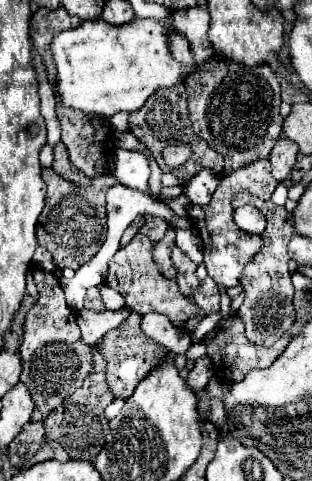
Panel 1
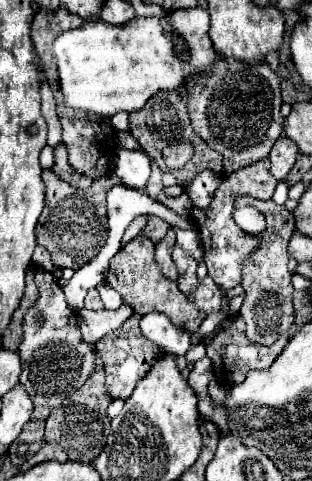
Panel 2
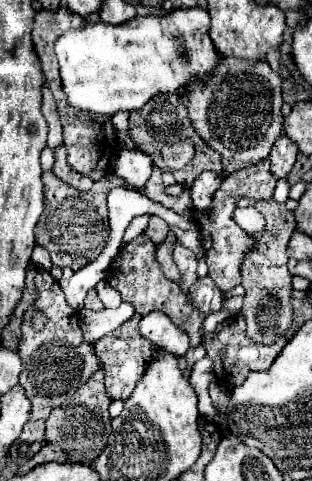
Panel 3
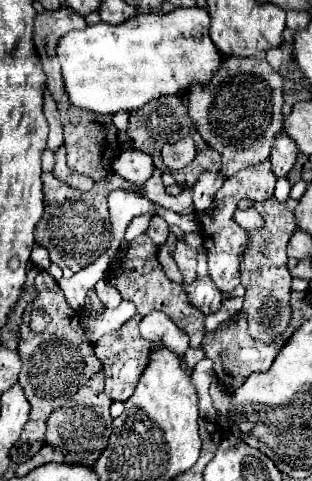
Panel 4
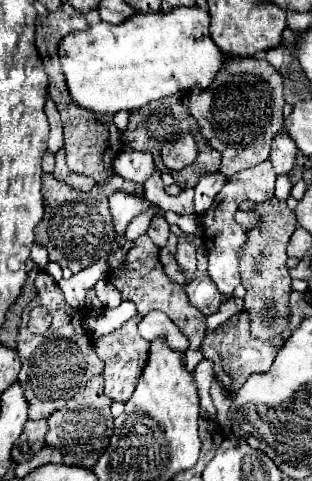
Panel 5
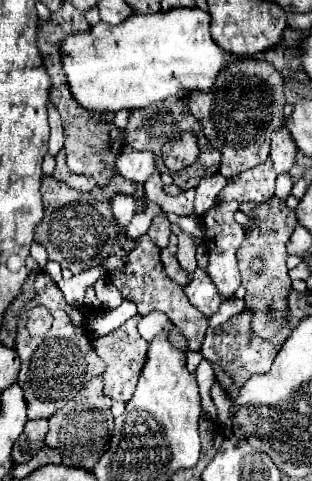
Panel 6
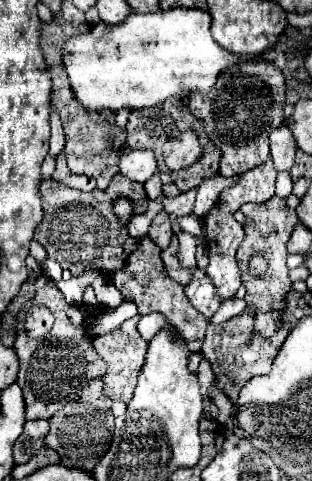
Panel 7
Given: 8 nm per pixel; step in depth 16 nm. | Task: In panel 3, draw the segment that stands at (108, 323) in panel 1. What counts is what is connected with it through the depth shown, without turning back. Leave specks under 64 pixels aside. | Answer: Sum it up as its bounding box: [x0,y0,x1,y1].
[80,302,136,342]

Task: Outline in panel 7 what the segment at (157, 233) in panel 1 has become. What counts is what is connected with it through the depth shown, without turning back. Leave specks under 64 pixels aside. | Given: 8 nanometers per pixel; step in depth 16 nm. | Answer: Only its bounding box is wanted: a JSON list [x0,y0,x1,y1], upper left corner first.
[148,212,174,250]

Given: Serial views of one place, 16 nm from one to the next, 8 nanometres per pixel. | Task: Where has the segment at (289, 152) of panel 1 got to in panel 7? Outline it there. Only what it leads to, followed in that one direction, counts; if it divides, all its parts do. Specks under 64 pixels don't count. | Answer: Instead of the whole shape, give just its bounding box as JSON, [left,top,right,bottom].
[270,124,296,172]

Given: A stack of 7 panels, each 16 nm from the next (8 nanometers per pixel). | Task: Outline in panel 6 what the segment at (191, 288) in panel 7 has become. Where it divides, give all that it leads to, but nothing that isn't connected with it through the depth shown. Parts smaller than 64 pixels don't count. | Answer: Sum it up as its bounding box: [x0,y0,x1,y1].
[184,272,222,318]

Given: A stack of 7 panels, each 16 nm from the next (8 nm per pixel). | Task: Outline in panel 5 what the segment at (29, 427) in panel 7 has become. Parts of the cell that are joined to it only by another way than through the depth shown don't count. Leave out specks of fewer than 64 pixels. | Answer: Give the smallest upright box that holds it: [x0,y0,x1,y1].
[12,420,48,464]

